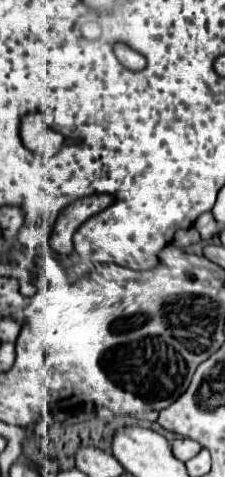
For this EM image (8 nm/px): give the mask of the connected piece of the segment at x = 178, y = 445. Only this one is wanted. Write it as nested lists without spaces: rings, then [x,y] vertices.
[[[176,439],[176,441],[172,441],[172,453],[180,461],[188,461],[188,459],[196,457],[196,453],[200,453],[200,449],[202,449],[202,445],[192,441],[192,439]]]

